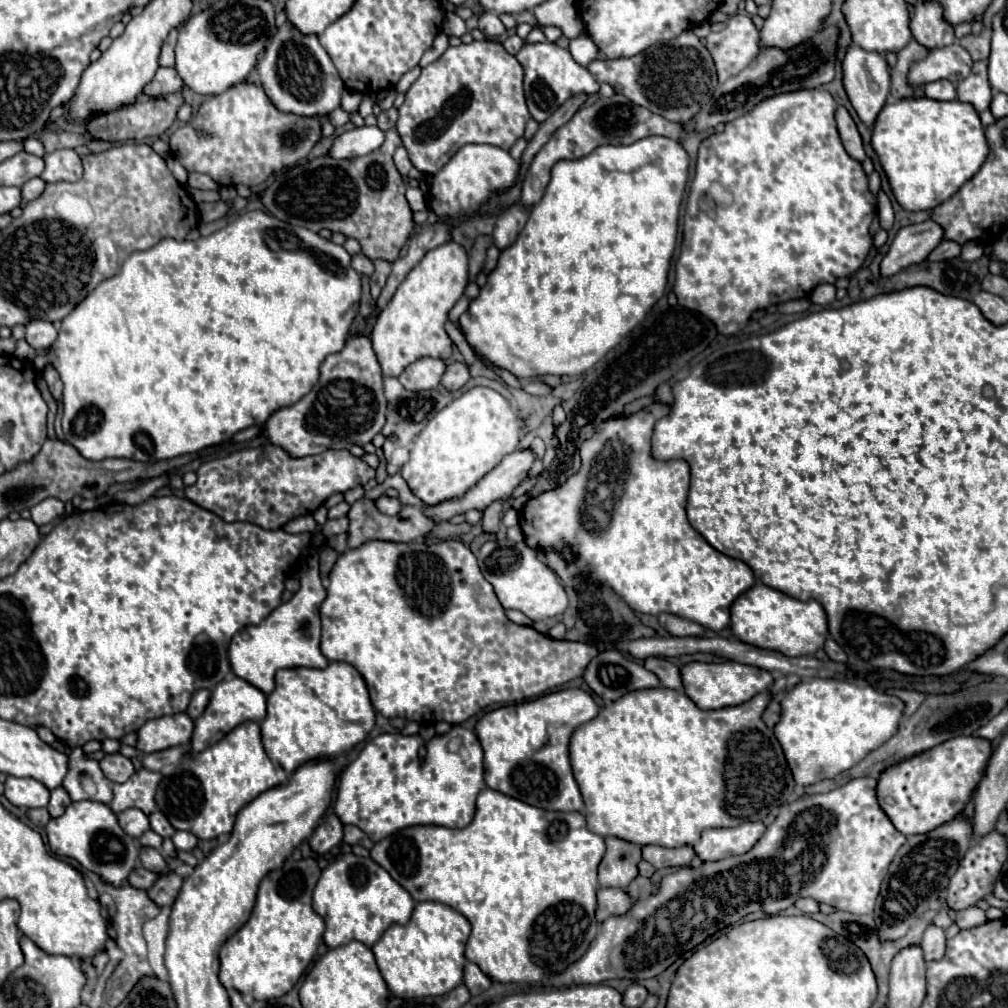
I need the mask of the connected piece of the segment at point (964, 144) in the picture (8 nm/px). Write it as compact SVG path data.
M909 97L909 99L899 99L897 103L887 103L879 111L873 123L871 145L889 179L897 203L905 211L925 211L947 201L953 193L959 191L959 187L965 181L969 181L979 171L979 167L985 163L989 153L977 111L969 103L961 103L957 99L935 101L927 97Z

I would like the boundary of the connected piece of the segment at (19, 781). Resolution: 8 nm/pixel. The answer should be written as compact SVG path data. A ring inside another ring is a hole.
M7 777L5 797L17 807L37 809L37 807L45 807L49 803L49 789L43 783L39 783L37 779Z

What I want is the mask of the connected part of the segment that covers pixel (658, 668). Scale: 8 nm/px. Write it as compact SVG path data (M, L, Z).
M647 657L645 659L645 669L653 671L659 677L663 687L669 687L669 689L675 689L675 691L683 689L679 667L675 667L667 659L663 659L663 657Z

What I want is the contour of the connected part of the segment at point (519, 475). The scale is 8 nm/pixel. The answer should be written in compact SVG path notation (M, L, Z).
M527 447L527 449L515 449L515 451L513 451L511 455L507 455L487 477L483 477L473 489L469 489L461 499L443 501L443 503L433 505L433 507L427 507L427 505L425 505L425 515L437 517L437 519L443 519L443 521L449 521L449 519L451 519L453 515L457 515L457 513L465 513L465 511L469 511L469 509L479 509L479 511L483 511L491 501L511 497L513 489L525 479L527 471L529 471L531 465L535 463L535 459L537 459L537 455L533 453L533 449L529 449L529 447Z

